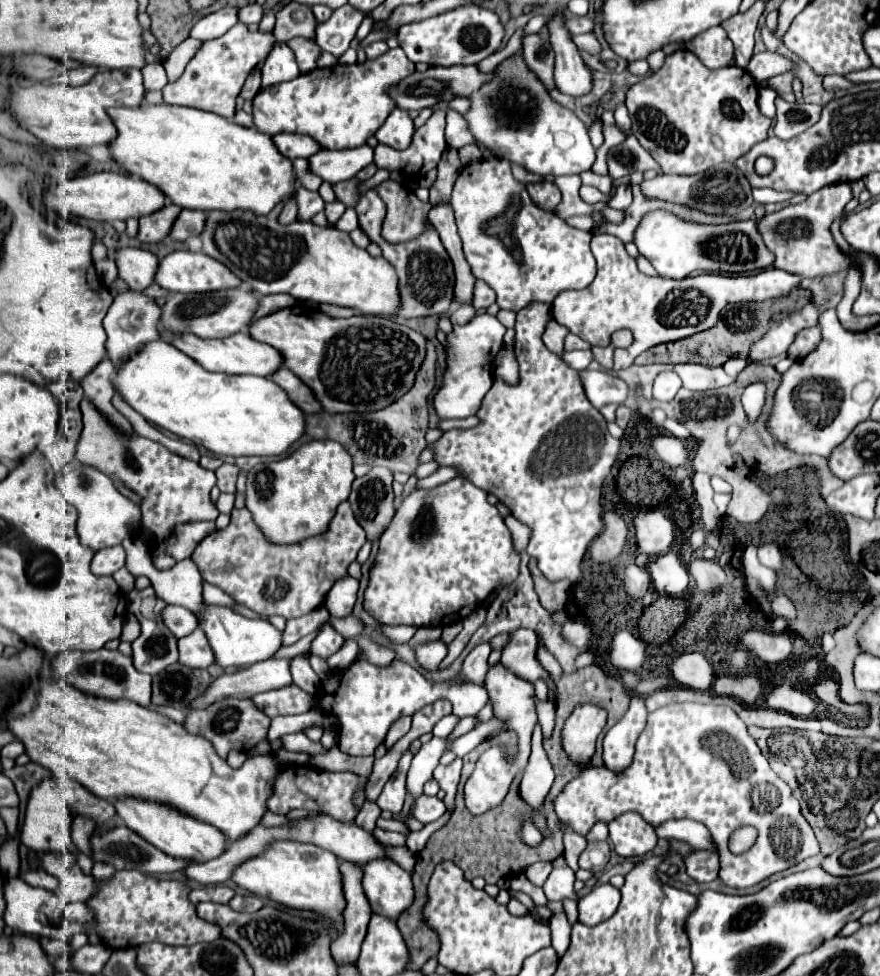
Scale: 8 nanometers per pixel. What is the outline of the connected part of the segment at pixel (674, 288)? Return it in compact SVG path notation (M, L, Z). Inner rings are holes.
M595 233L591 241L591 251L597 259L597 277L595 281L581 289L581 291L565 291L559 293L553 301L553 319L565 325L571 333L579 335L583 341L589 341L591 345L607 347L609 337L617 329L631 329L633 331L633 345L627 349L615 349L615 369L625 369L633 363L637 355L647 351L653 345L685 339L689 335L695 335L699 331L711 329L717 325L717 317L725 305L739 303L739 301L765 301L773 297L785 297L785 293L791 293L793 287L799 287L801 277L781 271L777 267L769 267L757 275L717 275L717 273L701 273L685 279L663 279L663 277L649 277L641 273L635 265L635 259L625 251L625 245L621 239L607 235L607 233Z

